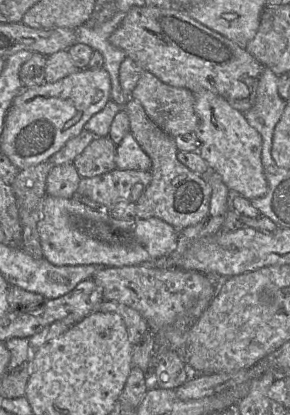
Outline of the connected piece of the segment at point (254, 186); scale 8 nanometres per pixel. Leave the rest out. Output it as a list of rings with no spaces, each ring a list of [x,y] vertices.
[[[202,90],[194,94],[194,108],[198,124],[194,136],[199,142],[198,152],[209,169],[219,174],[232,193],[252,200],[268,190],[261,160],[262,137],[246,120],[244,114],[233,108],[223,97]]]

